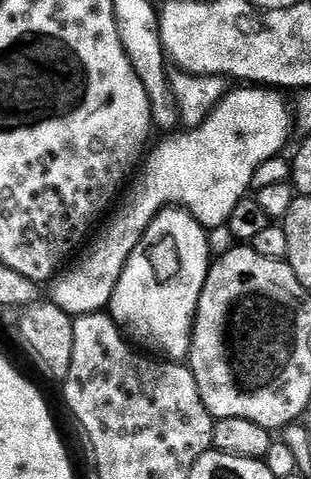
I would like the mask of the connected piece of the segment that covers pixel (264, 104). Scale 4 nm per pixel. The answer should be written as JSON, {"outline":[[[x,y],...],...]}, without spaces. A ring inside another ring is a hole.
{"outline":[[[272,88],[244,89],[248,90],[236,90],[233,94],[232,91],[225,93],[219,104],[208,113],[208,117],[200,125],[185,129],[183,131],[185,134],[162,143],[152,155],[151,153],[147,155],[149,158],[148,163],[147,158],[143,163],[144,171],[142,166],[135,175],[136,183],[134,178],[131,185],[123,191],[119,201],[115,203],[114,209],[107,215],[106,221],[99,227],[100,235],[98,230],[91,239],[93,242],[88,255],[73,270],[65,269],[55,279],[51,287],[53,290],[50,301],[58,308],[62,308],[62,312],[73,316],[99,314],[111,303],[112,293],[122,276],[124,266],[128,263],[128,257],[134,252],[146,228],[159,216],[161,210],[183,208],[192,215],[195,222],[199,222],[205,228],[223,227],[227,223],[236,205],[249,193],[254,172],[258,172],[258,167],[266,164],[266,160],[277,157],[283,151],[280,149],[287,144],[288,137],[291,136],[292,130],[294,131],[294,114],[289,103],[288,106],[284,103],[283,93]]]}

